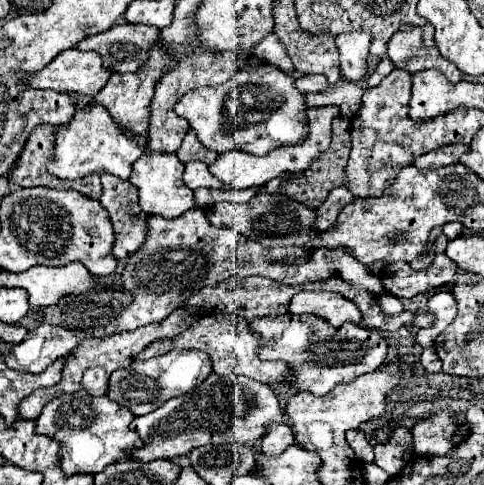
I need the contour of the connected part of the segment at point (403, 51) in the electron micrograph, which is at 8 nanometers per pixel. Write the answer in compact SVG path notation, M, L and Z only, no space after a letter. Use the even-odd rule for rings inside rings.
M430 23L424 27L400 25L388 43L388 57L396 67L406 69L408 73L434 67L440 69L450 83L458 83L462 79L462 71L438 53L434 43L434 29Z

